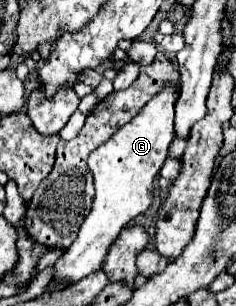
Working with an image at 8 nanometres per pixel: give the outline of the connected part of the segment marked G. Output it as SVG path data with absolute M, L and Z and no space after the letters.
M165 85L127 125L123 125L105 145L101 145L99 149L95 149L89 157L89 169L95 177L95 199L93 199L93 207L89 217L85 219L85 223L79 229L77 239L73 241L73 245L63 253L63 257L53 265L55 267L55 277L65 279L69 283L75 283L87 275L91 275L93 271L101 269L103 257L107 255L107 249L111 247L111 243L115 241L115 237L119 237L123 225L131 223L137 215L145 213L153 201L153 179L159 173L159 169L163 167L165 159L167 159L167 149L173 141L173 105L179 97L179 87L177 85Z

